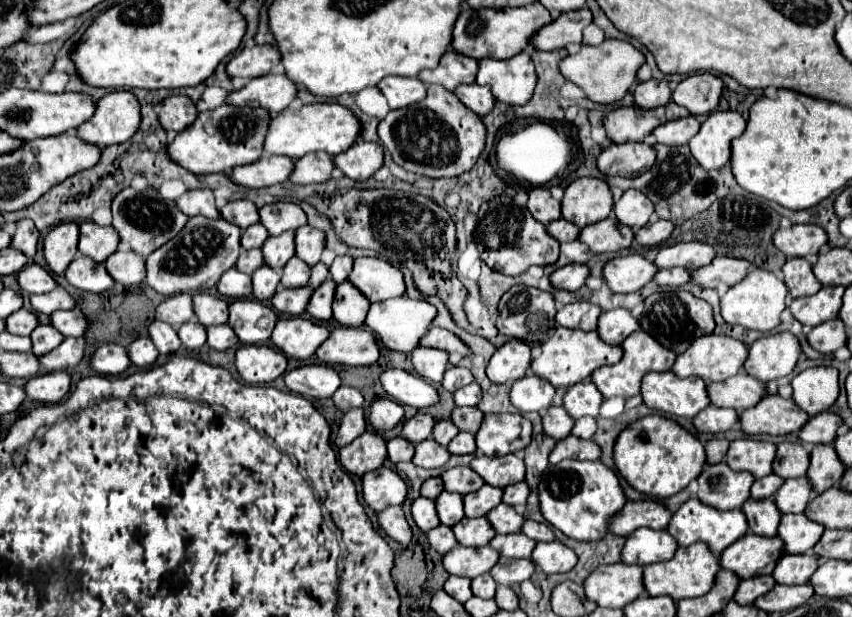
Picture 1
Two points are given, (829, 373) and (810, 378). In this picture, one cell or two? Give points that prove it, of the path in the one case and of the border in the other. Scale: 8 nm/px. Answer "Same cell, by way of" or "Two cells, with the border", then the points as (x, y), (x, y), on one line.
Same cell, by way of (819, 375)

